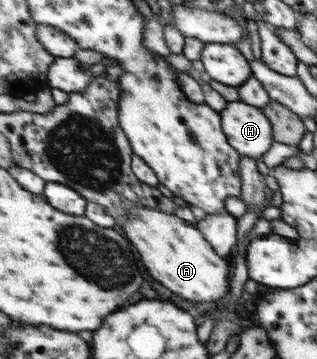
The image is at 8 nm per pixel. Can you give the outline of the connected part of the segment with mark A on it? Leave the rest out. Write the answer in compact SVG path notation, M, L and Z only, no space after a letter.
M129 205L127 216L120 221L120 226L137 245L151 277L169 287L173 293L201 303L214 303L229 293L229 265L232 260L216 252L196 223L152 207Z

